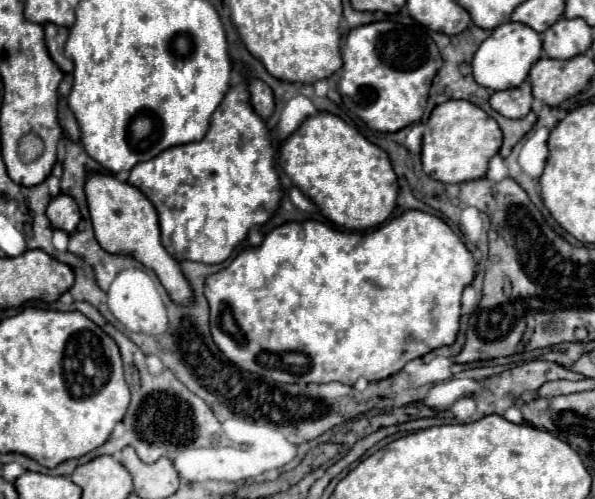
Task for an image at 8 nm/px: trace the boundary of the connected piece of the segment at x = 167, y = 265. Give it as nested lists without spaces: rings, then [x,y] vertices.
[[[91,174],[91,178],[87,178],[85,194],[87,194],[93,230],[103,250],[113,254],[117,252],[133,254],[139,262],[143,262],[159,276],[161,284],[177,304],[189,304],[193,300],[191,286],[183,278],[177,260],[171,254],[167,254],[167,250],[161,244],[157,210],[147,200],[147,196],[139,188],[131,186],[129,182],[117,180],[113,174]]]

